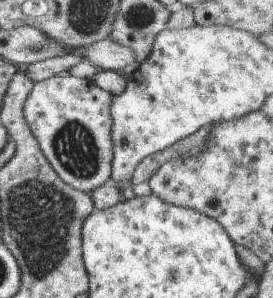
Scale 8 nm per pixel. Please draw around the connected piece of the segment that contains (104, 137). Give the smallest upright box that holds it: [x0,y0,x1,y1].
[22,72,112,193]

